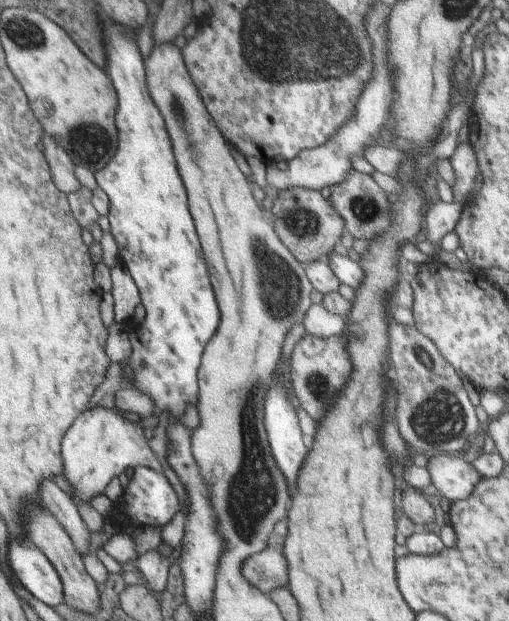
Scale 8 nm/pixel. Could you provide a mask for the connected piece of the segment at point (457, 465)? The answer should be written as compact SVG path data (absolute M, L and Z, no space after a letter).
M447 454L429 455L425 469L432 486L450 504L468 498L481 478L467 462Z

